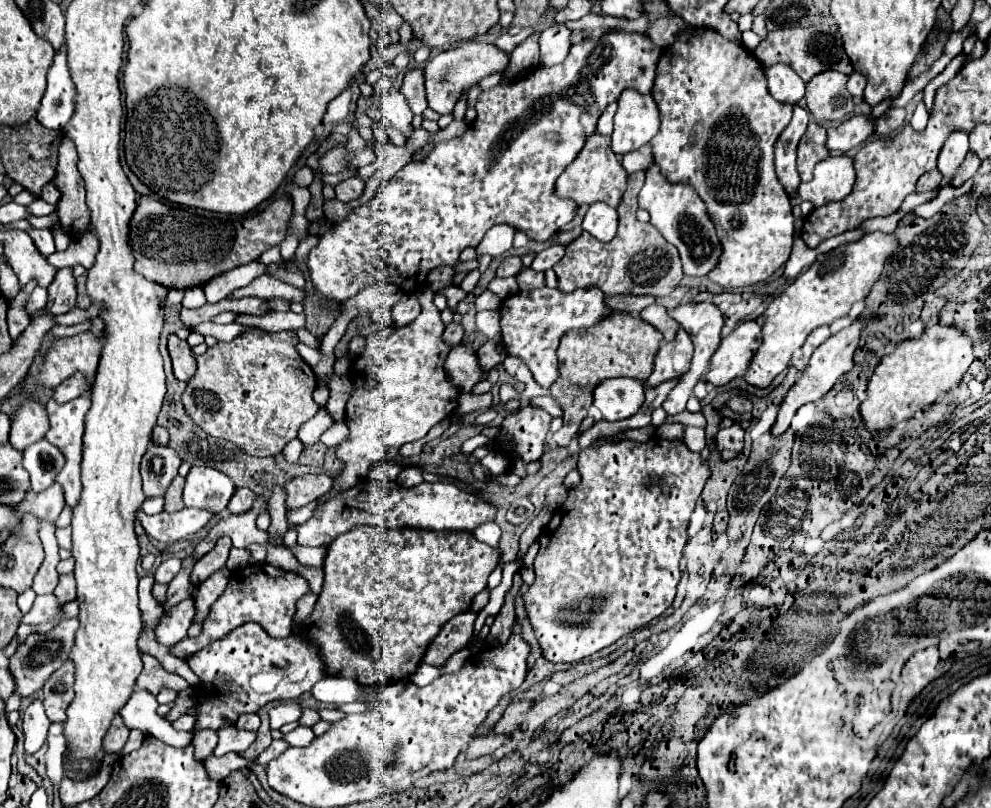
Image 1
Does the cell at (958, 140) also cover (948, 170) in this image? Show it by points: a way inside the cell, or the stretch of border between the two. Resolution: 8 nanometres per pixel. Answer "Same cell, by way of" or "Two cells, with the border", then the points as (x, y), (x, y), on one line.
Same cell, by way of (954, 155)

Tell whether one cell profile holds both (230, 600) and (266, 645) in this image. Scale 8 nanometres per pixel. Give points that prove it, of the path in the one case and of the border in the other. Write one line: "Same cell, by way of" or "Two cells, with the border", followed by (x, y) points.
Two cells, with the border (231, 632), (234, 628), (242, 626), (242, 624), (255, 622), (272, 638), (285, 638)

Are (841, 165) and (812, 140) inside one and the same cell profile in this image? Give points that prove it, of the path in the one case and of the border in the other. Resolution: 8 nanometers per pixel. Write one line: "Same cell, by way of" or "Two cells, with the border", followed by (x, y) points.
Two cells, with the border (801, 183), (806, 183), (812, 180), (813, 171), (816, 167), (816, 164), (824, 160), (824, 158), (829, 157)

